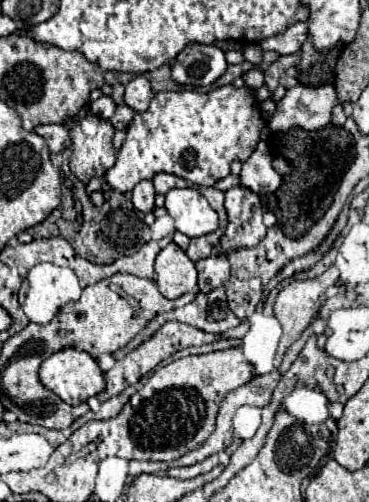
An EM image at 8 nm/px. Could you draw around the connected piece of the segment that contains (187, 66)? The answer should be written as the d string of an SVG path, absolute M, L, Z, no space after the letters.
M188 44L172 64L172 80L186 86L208 86L224 72L224 52L206 44Z

